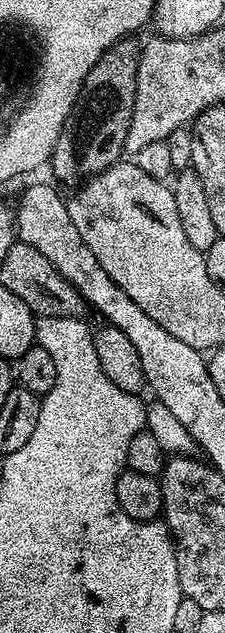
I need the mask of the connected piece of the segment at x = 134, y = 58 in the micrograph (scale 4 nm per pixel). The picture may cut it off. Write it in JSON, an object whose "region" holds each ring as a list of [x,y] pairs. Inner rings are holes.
{"region":[[[126,37],[111,45],[111,49],[107,49],[103,57],[95,61],[85,78],[77,103],[59,133],[59,141],[55,141],[51,168],[58,184],[80,185],[122,158],[138,93],[137,70],[142,44],[137,41],[136,38]]]}

